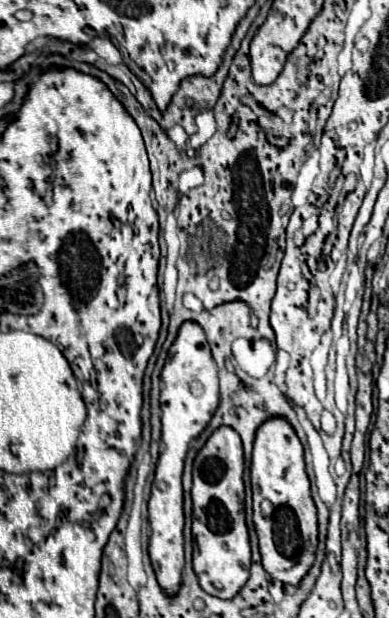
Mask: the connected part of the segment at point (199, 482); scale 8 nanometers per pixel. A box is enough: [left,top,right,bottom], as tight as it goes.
[193,426,251,598]

